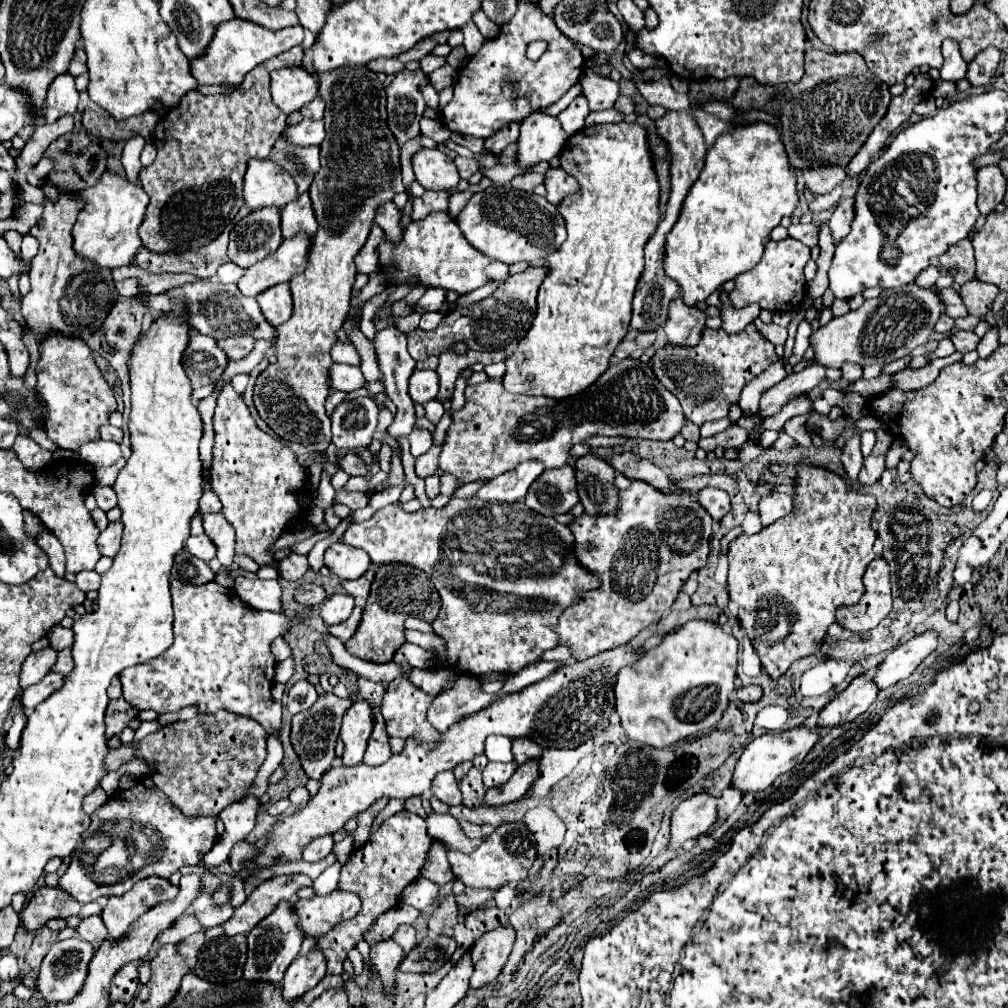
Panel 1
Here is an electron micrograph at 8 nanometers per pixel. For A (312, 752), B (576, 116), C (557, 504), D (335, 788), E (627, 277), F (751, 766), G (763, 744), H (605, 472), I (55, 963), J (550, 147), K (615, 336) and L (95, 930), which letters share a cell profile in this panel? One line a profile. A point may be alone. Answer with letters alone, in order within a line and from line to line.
A
B
C
D
E K
F G
H
I
J
L

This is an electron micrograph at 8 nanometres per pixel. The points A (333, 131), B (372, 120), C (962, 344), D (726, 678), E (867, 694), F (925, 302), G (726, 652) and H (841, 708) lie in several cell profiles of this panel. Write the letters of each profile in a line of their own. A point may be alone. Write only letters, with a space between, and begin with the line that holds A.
A B
C
D G
E H
F

